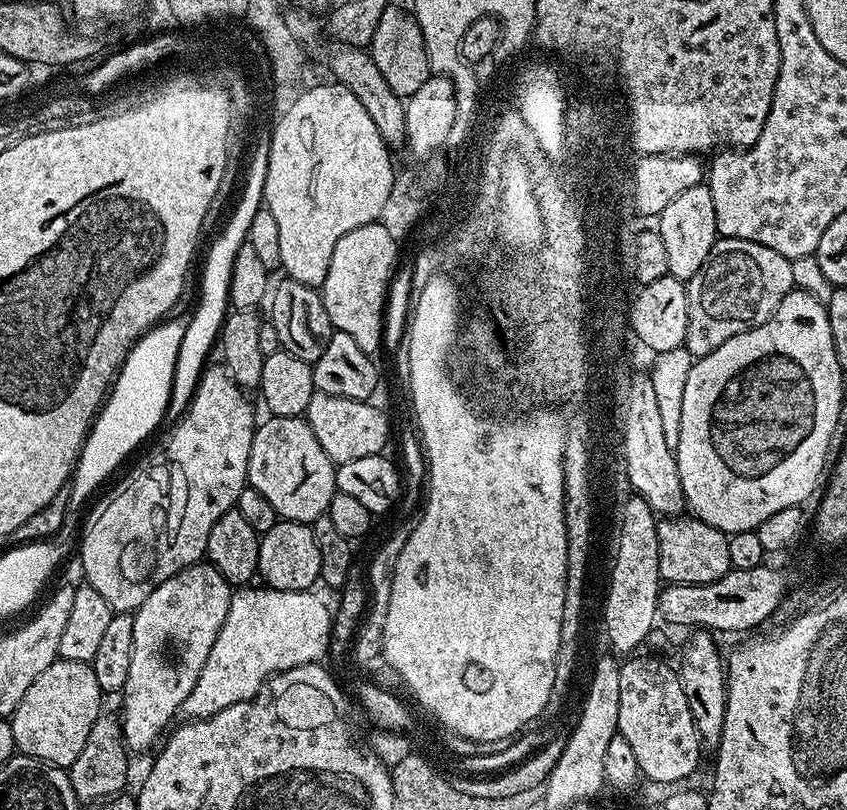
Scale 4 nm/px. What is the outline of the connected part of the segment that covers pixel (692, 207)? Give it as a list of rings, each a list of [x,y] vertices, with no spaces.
[[[701,182],[698,186],[690,186],[690,190],[682,190],[682,194],[678,194],[678,198],[660,212],[658,223],[662,243],[666,246],[668,275],[687,282],[698,274],[698,266],[706,262],[706,254],[710,254],[710,246],[714,246],[718,238],[714,198],[707,183]]]

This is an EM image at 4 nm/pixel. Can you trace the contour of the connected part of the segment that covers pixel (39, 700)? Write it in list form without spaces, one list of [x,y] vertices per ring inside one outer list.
[[[56,659],[53,664],[46,666],[46,670],[42,670],[42,674],[38,674],[38,678],[34,678],[30,690],[22,694],[22,702],[18,702],[18,706],[12,711],[10,723],[16,743],[15,751],[19,755],[41,760],[44,764],[52,764],[55,768],[71,768],[74,758],[78,758],[83,744],[86,743],[90,726],[94,726],[94,722],[102,715],[100,699],[102,693],[98,678],[94,678],[91,663]]]

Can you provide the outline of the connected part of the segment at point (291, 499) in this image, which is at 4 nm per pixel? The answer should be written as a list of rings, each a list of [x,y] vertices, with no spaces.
[[[269,415],[267,419],[257,427],[252,439],[247,487],[258,490],[258,494],[274,506],[279,519],[311,525],[327,513],[337,493],[337,465],[332,463],[326,450],[322,450],[304,416]]]

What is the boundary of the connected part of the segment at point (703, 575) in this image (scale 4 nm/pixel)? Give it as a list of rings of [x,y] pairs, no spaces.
[[[681,514],[657,519],[658,530],[658,566],[660,578],[665,585],[669,584],[709,584],[722,578],[732,568],[729,551],[729,537],[722,530],[710,526],[705,520],[696,519],[692,514]]]

